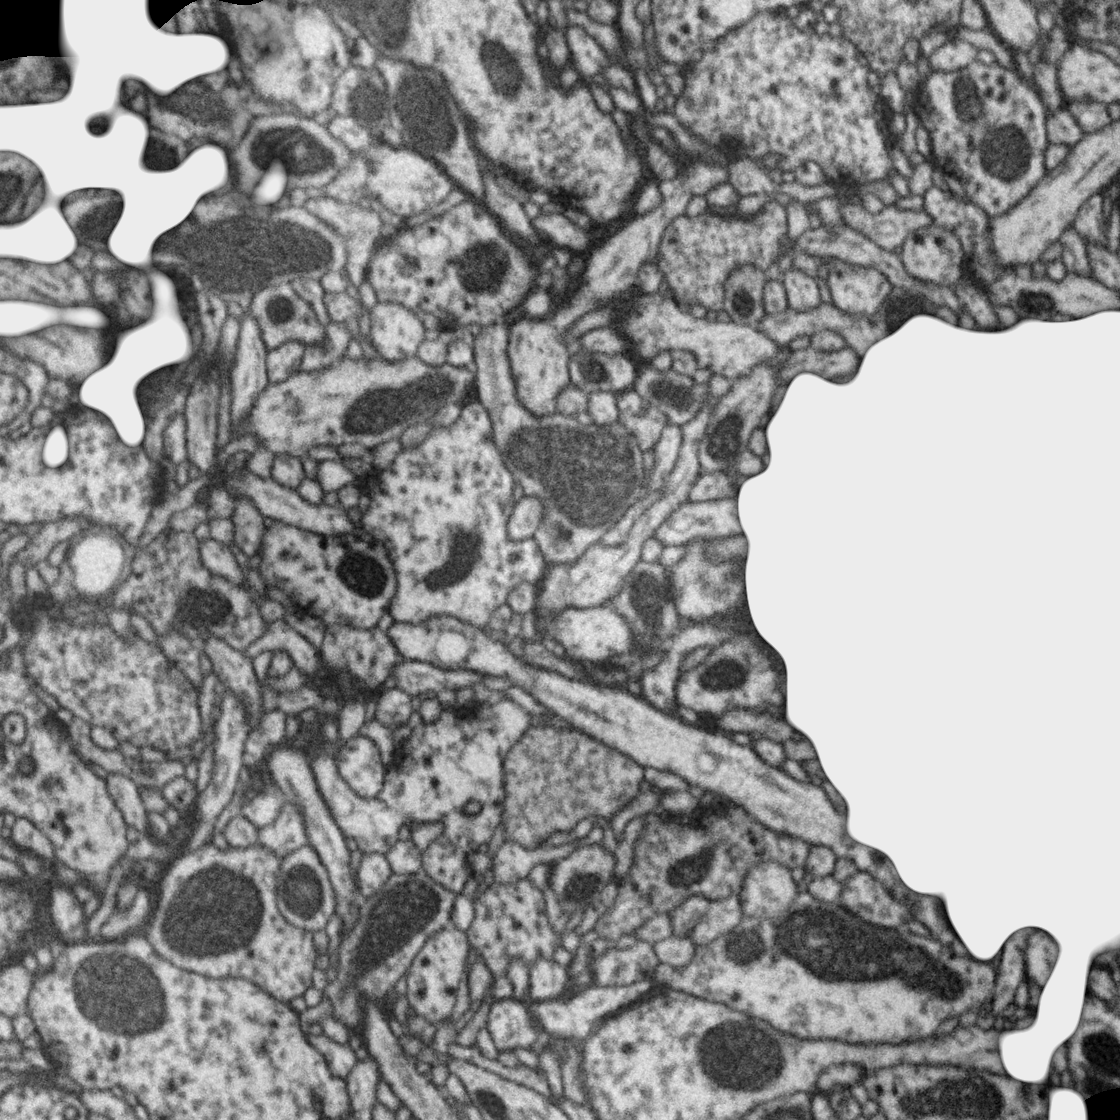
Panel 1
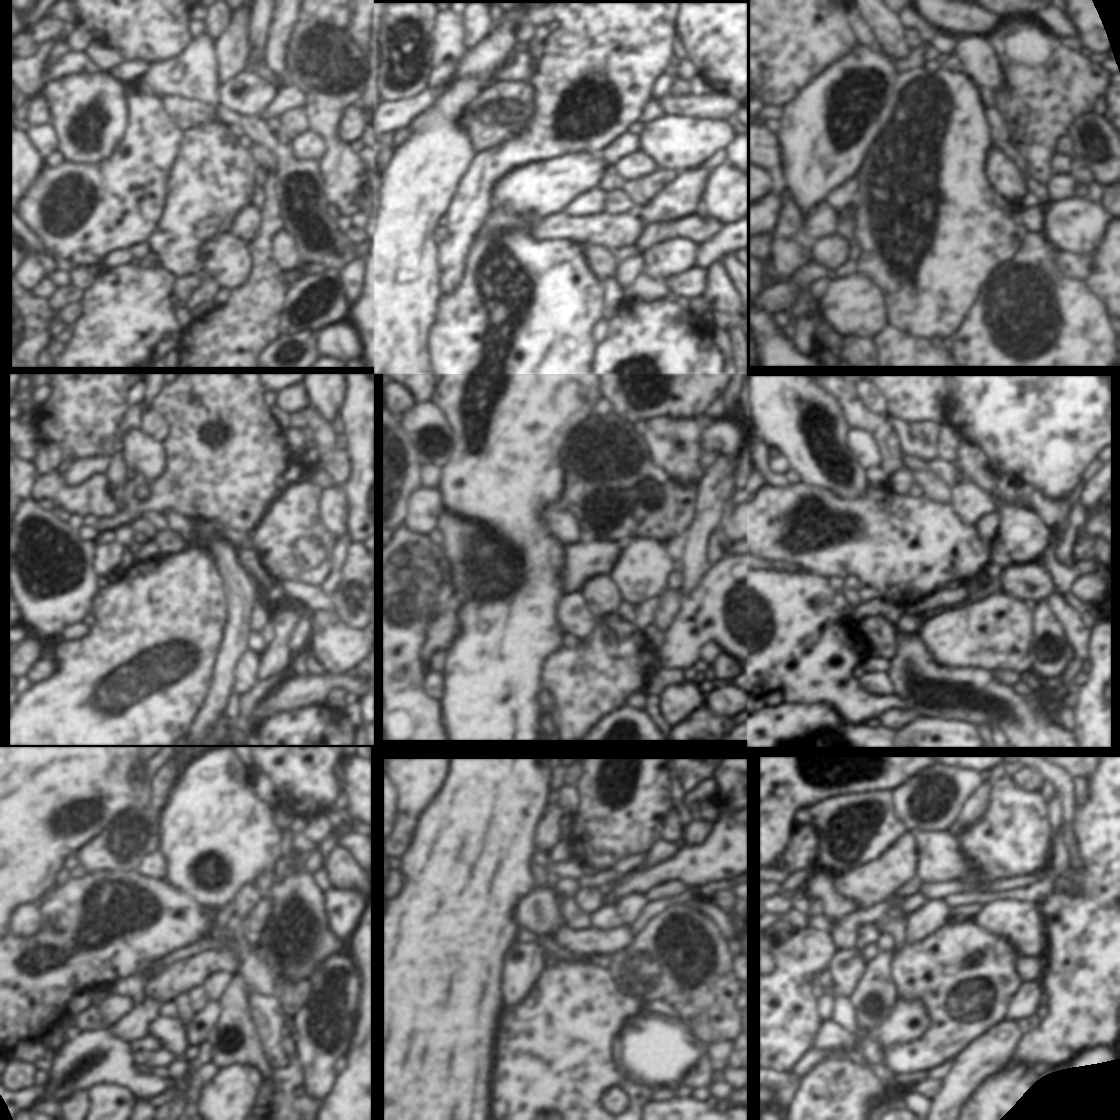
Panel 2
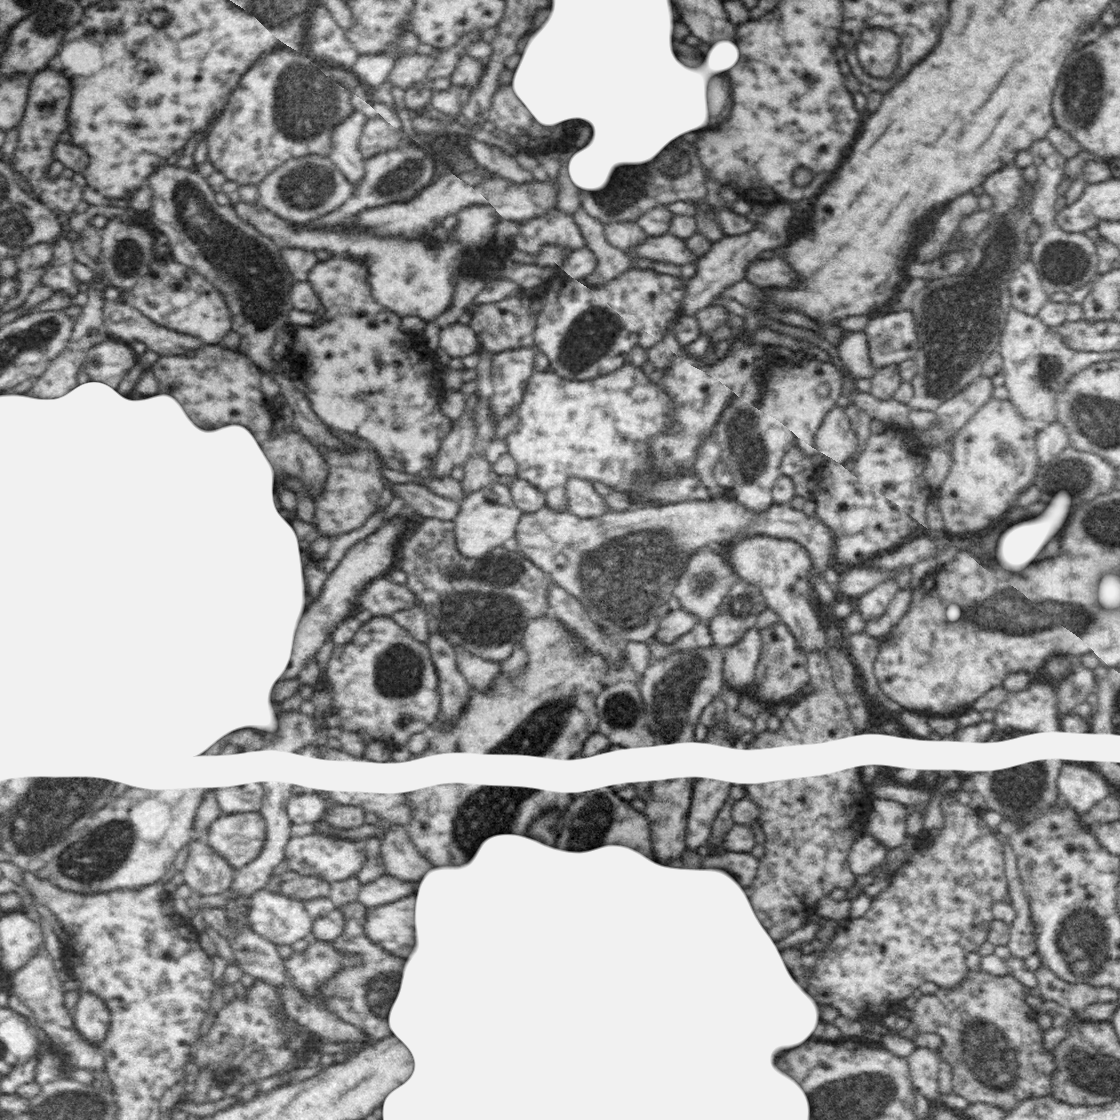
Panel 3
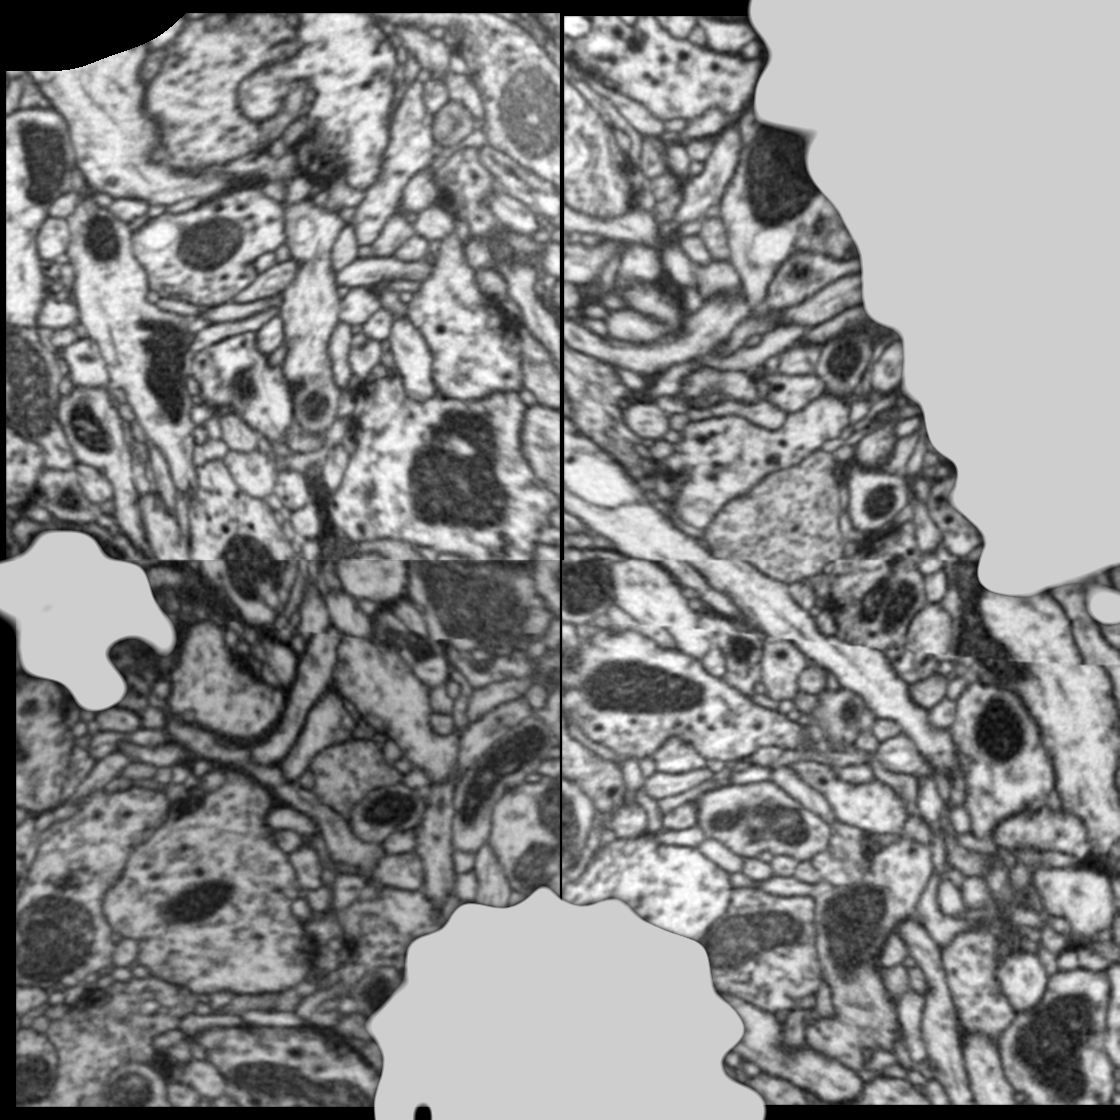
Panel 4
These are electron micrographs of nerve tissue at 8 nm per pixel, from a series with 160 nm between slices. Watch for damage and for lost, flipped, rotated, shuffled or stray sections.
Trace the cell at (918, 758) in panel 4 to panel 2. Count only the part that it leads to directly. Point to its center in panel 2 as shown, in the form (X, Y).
(759, 216)

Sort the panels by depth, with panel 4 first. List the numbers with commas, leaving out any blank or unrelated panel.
4, 1, 3, 2

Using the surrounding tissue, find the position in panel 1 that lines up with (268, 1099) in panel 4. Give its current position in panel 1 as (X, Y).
(987, 95)

